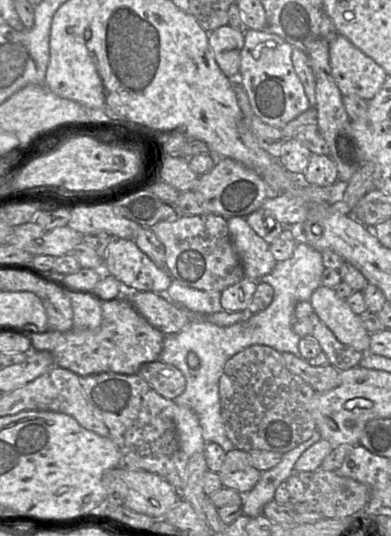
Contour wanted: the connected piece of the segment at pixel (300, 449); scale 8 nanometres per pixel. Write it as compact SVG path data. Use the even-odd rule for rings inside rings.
M316 427L310 439L284 453L276 466L262 471L256 485L243 497L243 514L250 517L262 514L264 506L274 500L274 494L279 484L294 473L294 465L298 458L320 439L321 434Z

